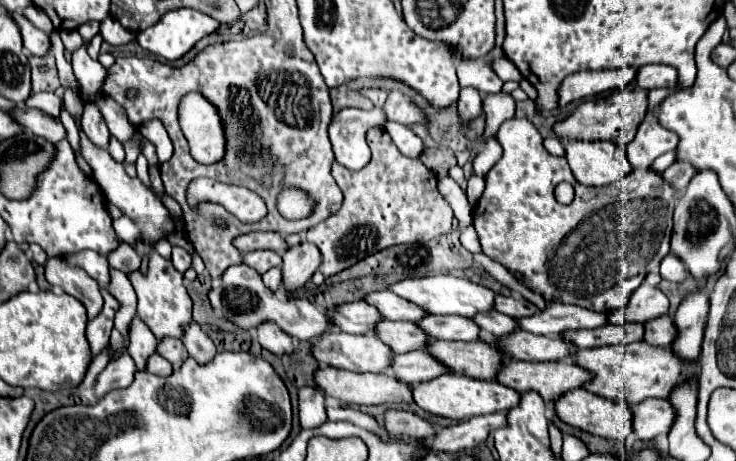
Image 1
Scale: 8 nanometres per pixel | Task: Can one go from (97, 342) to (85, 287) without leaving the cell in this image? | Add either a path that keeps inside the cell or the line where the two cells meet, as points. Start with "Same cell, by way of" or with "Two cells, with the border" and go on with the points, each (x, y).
Two cells, with the border (88, 321), (94, 320), (96, 318), (96, 315), (99, 315), (99, 312), (101, 312), (101, 310), (103, 309), (104, 298), (101, 289)

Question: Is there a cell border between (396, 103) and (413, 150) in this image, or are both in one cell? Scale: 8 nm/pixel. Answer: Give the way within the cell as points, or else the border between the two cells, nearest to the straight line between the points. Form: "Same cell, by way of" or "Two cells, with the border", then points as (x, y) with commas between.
Two cells, with the border (386, 121), (398, 122), (399, 124), (404, 124), (405, 126), (409, 127)

